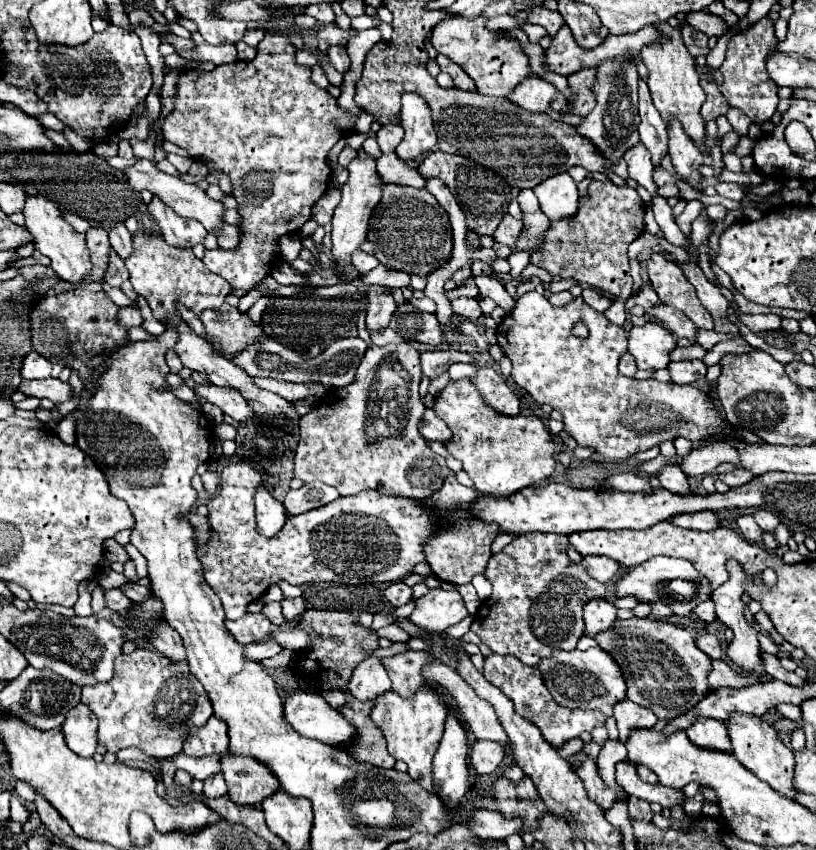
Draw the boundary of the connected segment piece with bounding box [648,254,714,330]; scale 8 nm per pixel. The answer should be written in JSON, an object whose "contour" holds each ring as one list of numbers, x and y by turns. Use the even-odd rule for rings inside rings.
{"contour":[[652,254,648,260,648,276,652,288,656,290,664,304,684,312,694,324,698,324,698,328,704,330,714,328,710,312,702,308,702,304,698,302,694,286,686,280,680,266,668,262,666,258,662,258,662,254]]}

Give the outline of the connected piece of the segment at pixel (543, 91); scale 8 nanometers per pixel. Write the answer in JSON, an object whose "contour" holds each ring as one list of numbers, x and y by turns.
{"contour":[[526,78,508,98,528,112,546,112,556,98,558,88,544,78]]}

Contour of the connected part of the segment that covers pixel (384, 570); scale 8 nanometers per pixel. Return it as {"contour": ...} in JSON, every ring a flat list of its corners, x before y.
{"contour":[[230,462,222,474,220,474,220,486,218,486,218,494,208,498,206,500,206,508,208,508,208,524,210,524,210,538,206,544,198,544,196,546,196,554,198,554,198,560,202,562,202,568,204,568,204,580,208,582,208,586,216,592,216,596,222,600,222,608,226,612,226,618,228,620,236,620,236,618,242,618,246,612,248,612,248,604,258,600,270,586,276,586,278,582,286,580,294,586,300,586,300,584,312,584,312,582,338,582,338,584,372,584,372,582,398,582,402,580,404,576,412,574,414,572,414,566,424,562,426,560,426,554,422,552,422,546,426,544,426,540,434,538,434,534,438,534,438,528,442,528,446,524,446,518,440,510,434,510,430,504,422,502,422,500,414,500,414,498,400,498,400,496,384,496,380,494,378,490,366,490,366,492,360,492,360,494,354,494,354,496,340,496,338,500,334,500,334,504,328,504,328,506,322,506,322,508,316,508,316,510,310,510,310,512,304,512,304,514,298,514,298,516,292,516,286,520,284,528,272,536,272,538,266,538,262,536,258,530,256,530,256,524,254,524,254,500,252,500,252,494,254,494,254,488,260,484,260,472,254,470,250,464,246,462]]}

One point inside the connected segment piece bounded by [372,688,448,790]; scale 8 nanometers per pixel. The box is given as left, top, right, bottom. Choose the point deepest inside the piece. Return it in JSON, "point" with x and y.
{"point":[413,728]}

